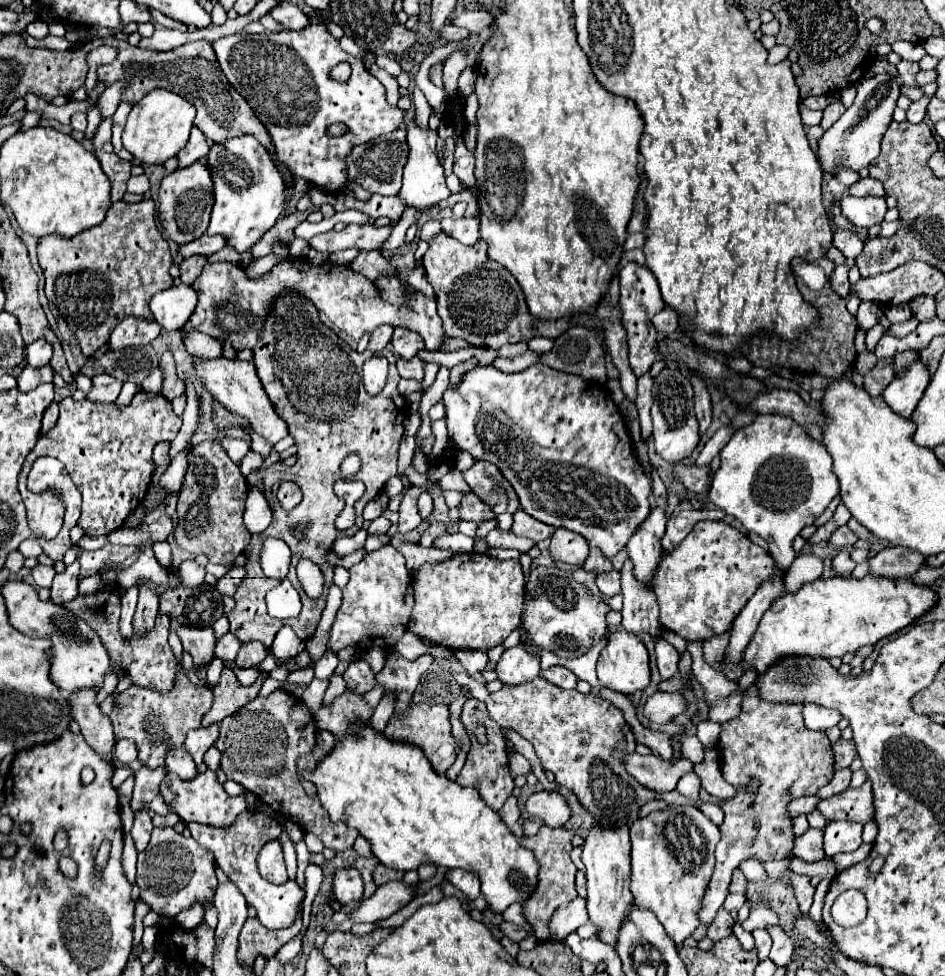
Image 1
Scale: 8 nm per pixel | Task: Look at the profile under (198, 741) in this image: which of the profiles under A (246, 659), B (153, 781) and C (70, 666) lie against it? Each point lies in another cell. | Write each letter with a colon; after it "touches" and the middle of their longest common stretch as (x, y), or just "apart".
A: apart
B: apart
C: apart

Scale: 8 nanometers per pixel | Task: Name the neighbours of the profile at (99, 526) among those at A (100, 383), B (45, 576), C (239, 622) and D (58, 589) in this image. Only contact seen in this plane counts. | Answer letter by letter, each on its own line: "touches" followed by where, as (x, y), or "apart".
A: touches (99, 402)
B: apart
C: apart
D: apart

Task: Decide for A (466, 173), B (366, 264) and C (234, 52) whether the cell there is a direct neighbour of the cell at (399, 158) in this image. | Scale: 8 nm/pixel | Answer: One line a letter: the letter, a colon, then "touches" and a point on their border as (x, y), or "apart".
A: apart
B: apart
C: touches (365, 143)

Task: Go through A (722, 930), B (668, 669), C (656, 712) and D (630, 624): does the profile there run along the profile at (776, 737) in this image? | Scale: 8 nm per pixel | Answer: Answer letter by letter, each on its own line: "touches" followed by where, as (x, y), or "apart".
A: touches (714, 916)
B: apart
C: apart
D: apart

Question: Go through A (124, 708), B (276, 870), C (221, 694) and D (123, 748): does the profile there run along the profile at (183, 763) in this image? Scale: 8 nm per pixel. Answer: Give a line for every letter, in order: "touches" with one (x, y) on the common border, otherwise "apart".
A: touches (169, 748)
B: apart
C: apart
D: apart

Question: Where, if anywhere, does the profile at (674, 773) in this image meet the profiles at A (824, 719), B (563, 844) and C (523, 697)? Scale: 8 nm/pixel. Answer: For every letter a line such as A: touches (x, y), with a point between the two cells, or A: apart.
A: apart
B: apart
C: touches (639, 781)

